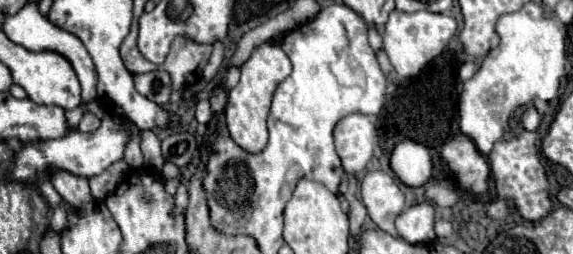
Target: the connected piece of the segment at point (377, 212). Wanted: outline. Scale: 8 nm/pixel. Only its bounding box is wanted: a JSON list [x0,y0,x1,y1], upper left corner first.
[360,171,404,233]

